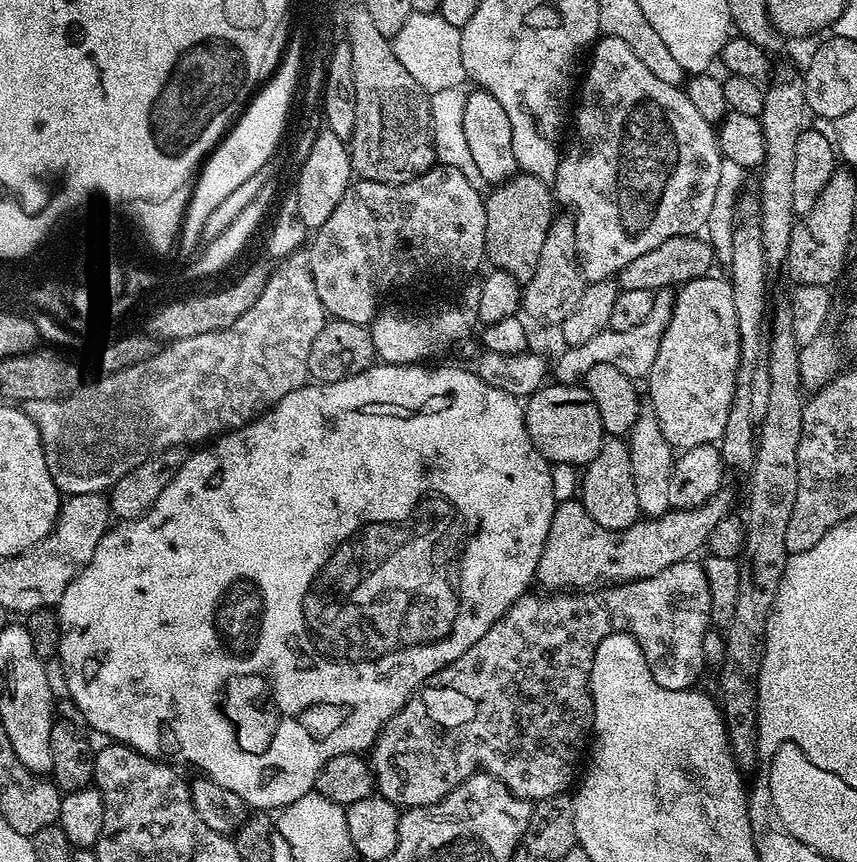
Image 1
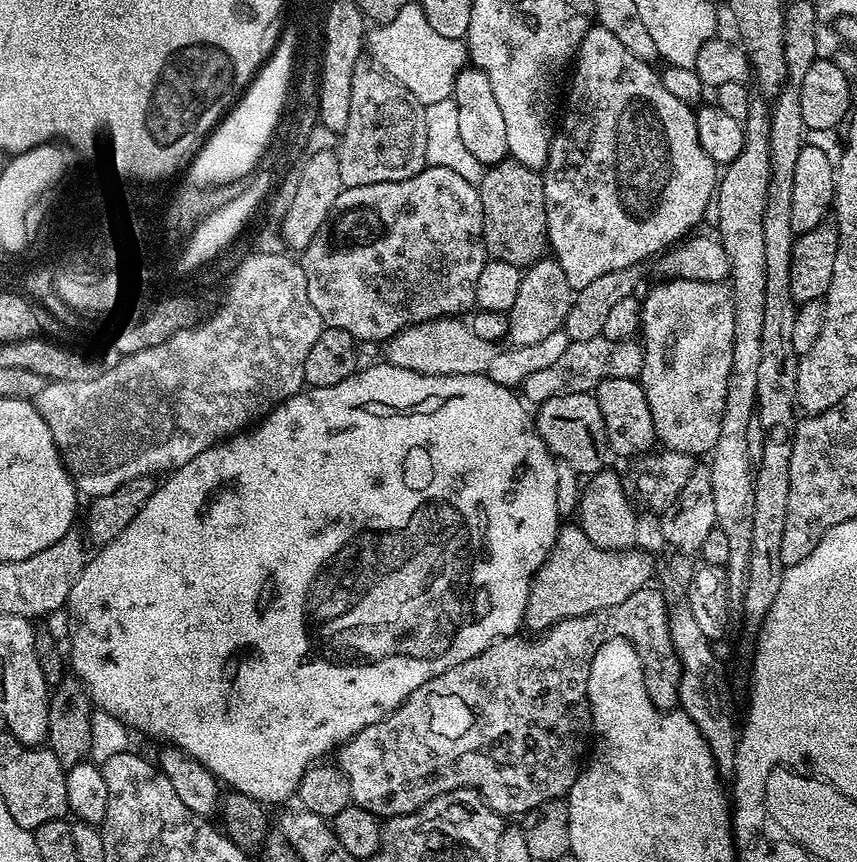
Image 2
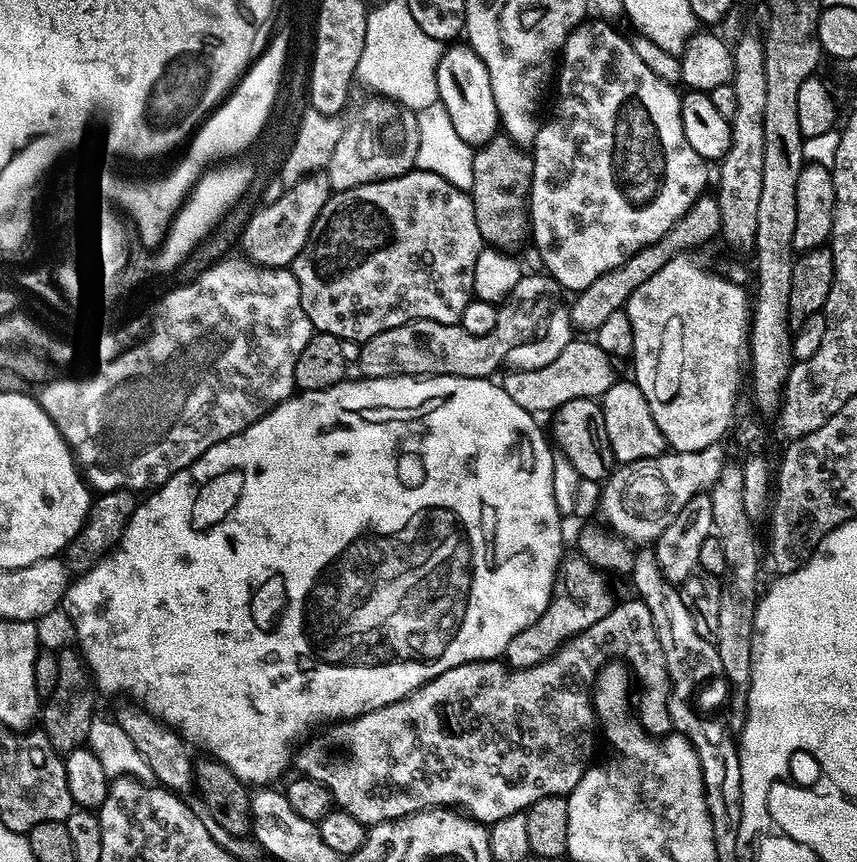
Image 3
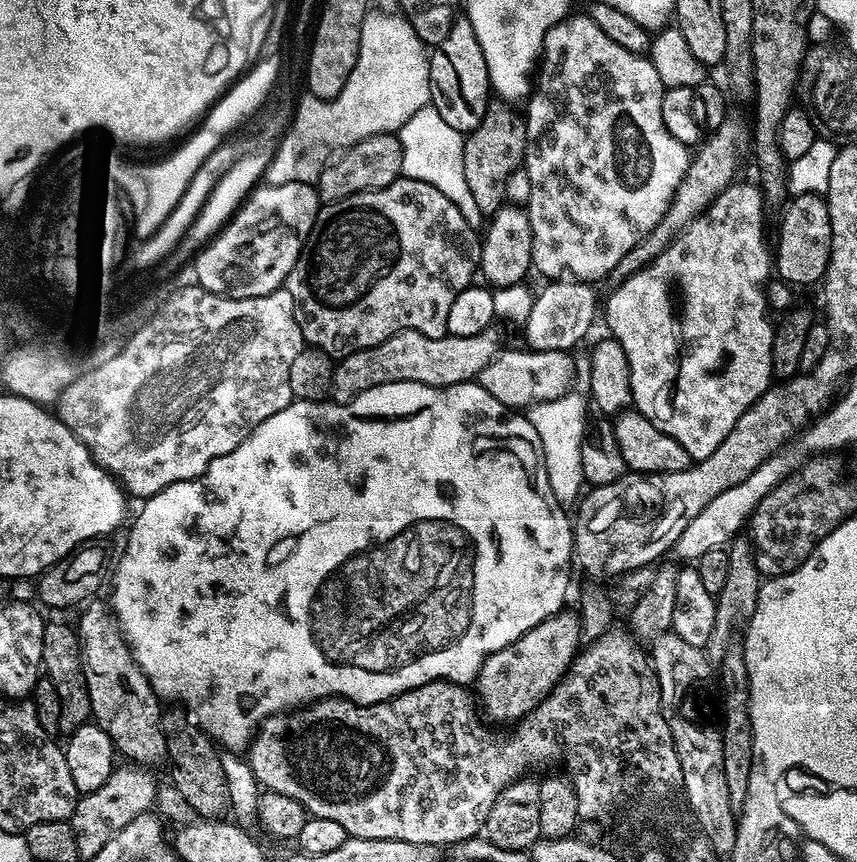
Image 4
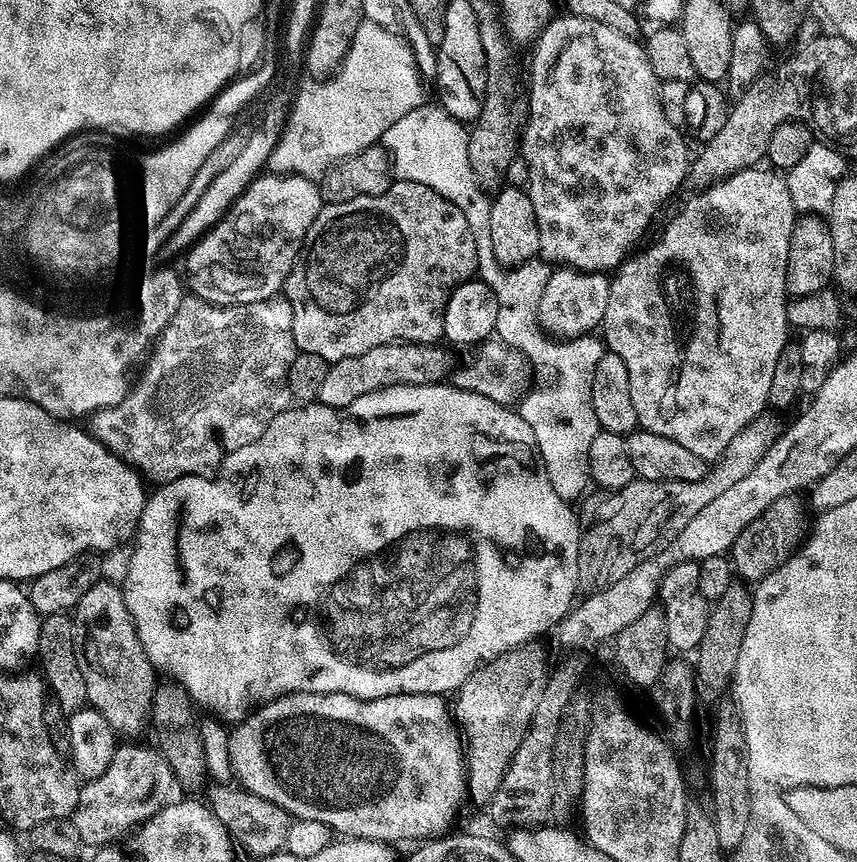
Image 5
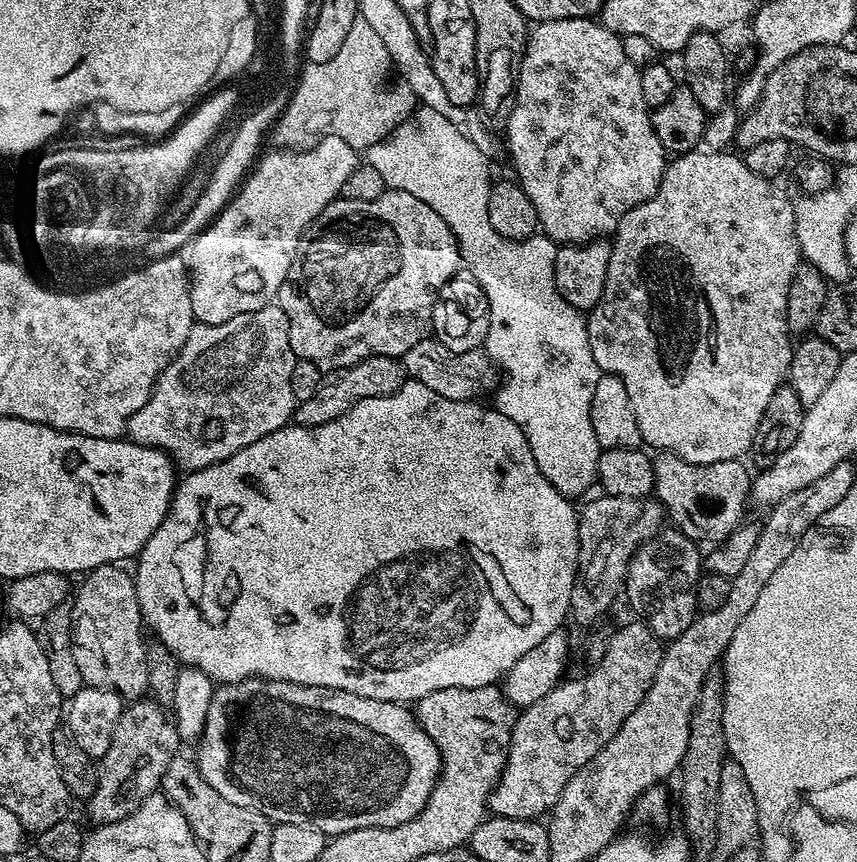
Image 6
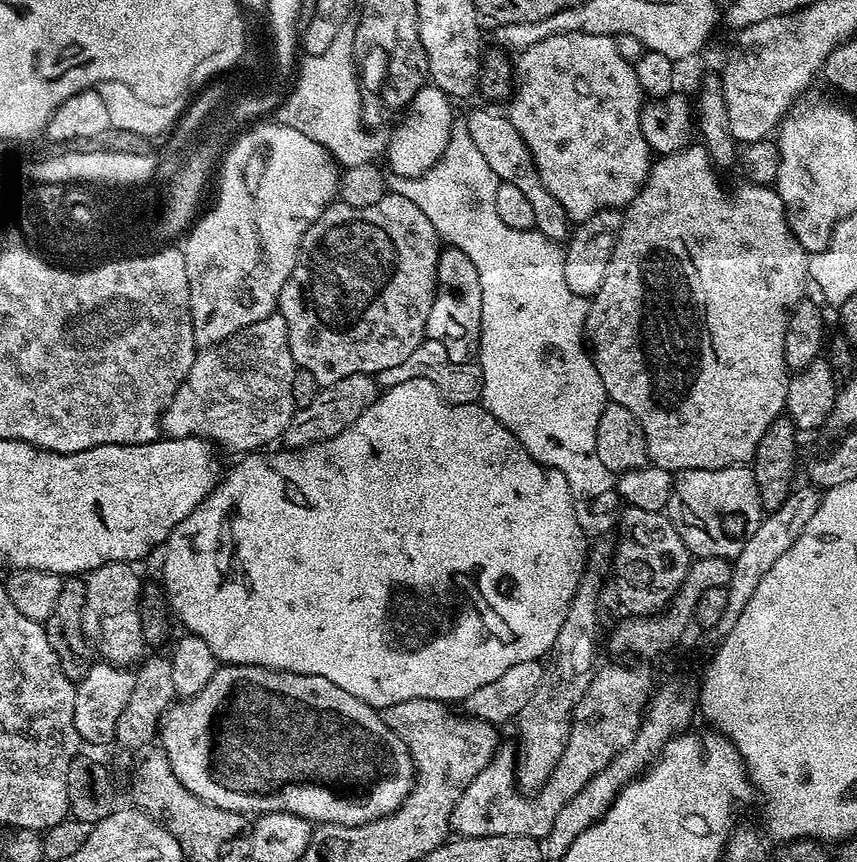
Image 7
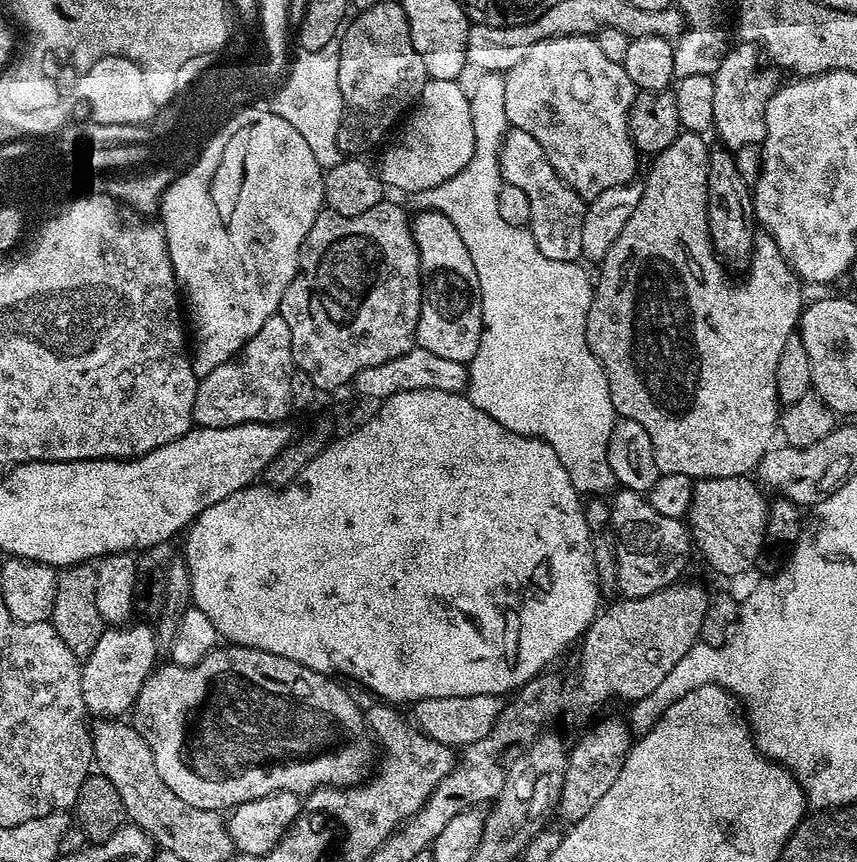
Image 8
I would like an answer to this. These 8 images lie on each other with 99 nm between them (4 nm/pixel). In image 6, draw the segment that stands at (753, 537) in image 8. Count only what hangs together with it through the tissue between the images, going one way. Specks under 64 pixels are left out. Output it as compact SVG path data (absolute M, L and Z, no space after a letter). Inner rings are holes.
M660 452L652 461L654 466L654 496L664 506L669 521L672 520L678 531L691 540L703 542L709 540L709 545L715 546L727 538L735 528L740 527L745 519L744 507L750 504L753 477L748 476L749 465L740 460L727 460L713 464L695 464L686 462L673 452Z

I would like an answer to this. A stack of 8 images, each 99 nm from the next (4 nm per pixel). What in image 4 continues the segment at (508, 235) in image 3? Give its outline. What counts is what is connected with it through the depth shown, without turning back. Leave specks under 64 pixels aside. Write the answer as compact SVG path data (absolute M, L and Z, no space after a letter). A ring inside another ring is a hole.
M499 98L489 99L488 109L486 110L486 114L482 118L480 125L478 125L473 132L467 133L467 135L464 136L464 169L466 170L466 186L470 186L470 194L474 194L474 202L478 202L478 210L481 214L491 214L501 208L501 206L505 203L504 195L508 192L508 179L510 179L516 171L521 171L524 163L524 152L528 148L528 125L525 117L521 115L521 113L519 116L519 114L512 108L515 107L513 107L511 103L505 102Z

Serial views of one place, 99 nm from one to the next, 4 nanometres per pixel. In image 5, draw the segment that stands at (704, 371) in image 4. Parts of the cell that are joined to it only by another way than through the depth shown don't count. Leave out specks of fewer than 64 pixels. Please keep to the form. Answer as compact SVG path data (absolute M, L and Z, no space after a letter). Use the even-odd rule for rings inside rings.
M760 166L744 168L740 172L732 172L723 179L717 180L715 183L711 183L707 186L701 187L699 190L696 190L696 193L694 193L693 196L681 206L680 213L678 213L677 216L665 226L664 233L662 233L661 236L649 246L649 248L642 249L637 256L634 256L634 254L629 255L627 259L621 263L620 267L615 269L614 275L610 280L610 298L606 302L606 312L602 323L602 340L606 345L607 351L613 352L618 356L618 358L622 358L626 362L626 374L630 374L630 398L634 398L634 410L636 411L637 425L639 425L643 431L662 434L666 438L670 438L674 442L678 442L678 446L686 446L686 450L690 450L692 453L698 454L706 462L715 461L717 458L723 456L725 450L728 449L728 444L735 438L735 436L738 435L739 432L743 432L745 428L749 427L749 425L753 423L752 419L755 418L756 414L762 411L763 408L766 408L766 405L768 404L768 395L770 394L770 377L774 375L774 362L778 362L780 353L783 352L786 347L786 341L784 341L784 339L787 338L788 332L790 333L790 325L788 323L788 304L786 303L786 299L784 300L788 286L784 267L786 266L786 258L788 257L788 236L792 233L792 225L796 222L798 213L795 206L792 205L787 179L785 179L783 175L777 174L775 171L767 170L768 172L763 172L762 169L763 167Z

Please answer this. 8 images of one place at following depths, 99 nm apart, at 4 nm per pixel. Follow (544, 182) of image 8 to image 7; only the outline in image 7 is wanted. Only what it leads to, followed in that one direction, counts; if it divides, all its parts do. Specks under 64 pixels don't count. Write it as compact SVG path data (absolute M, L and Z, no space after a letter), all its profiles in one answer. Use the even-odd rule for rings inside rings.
M472 112L468 116L466 131L470 134L470 138L474 138L474 146L478 146L478 151L482 154L482 158L486 158L490 170L494 170L497 181L522 190L522 194L529 200L531 208L534 209L535 231L557 242L567 241L570 235L570 221L566 210L562 210L554 194L550 194L550 190L542 186L542 178L538 178L534 158L526 142L522 142L522 134L514 130L512 121L507 115L500 113L499 116L496 112Z

